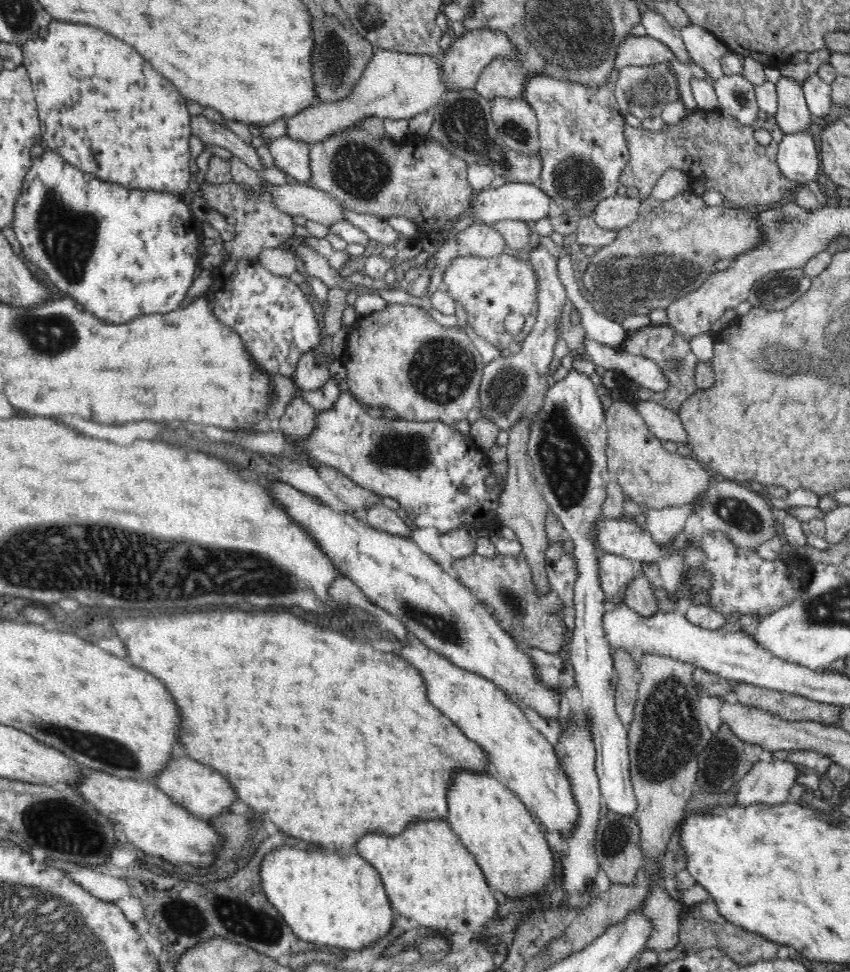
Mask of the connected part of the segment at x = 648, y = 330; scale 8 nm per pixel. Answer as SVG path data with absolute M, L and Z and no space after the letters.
M651 324L637 331L627 331L626 338L624 338L624 342L620 344L619 348L626 351L626 353L654 359L654 363L662 367L662 371L668 377L668 388L662 390L662 392L654 392L644 388L641 384L625 380L618 372L618 386L620 386L620 391L624 391L624 395L626 395L626 402L628 400L654 401L668 409L672 409L674 412L678 412L680 405L697 389L695 384L695 368L698 362L696 355L690 348L688 338L676 332L672 327Z

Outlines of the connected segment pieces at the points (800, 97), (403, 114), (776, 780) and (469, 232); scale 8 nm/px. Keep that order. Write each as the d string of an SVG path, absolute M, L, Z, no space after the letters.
M781 76L775 86L778 109L774 116L778 129L784 135L807 129L815 119L805 102L803 86L786 76Z
M376 48L373 58L366 66L360 81L350 92L350 97L338 103L318 103L298 115L286 118L287 135L290 139L300 139L310 146L326 140L331 134L348 127L362 125L364 118L391 119L392 121L413 118L419 113L431 111L442 101L447 92L440 64L441 54L406 54L389 49Z
M782 759L755 762L735 788L736 806L787 803L788 790L796 784L800 770L802 765Z
M475 221L455 235L461 254L476 257L493 257L508 251L502 233L492 225Z

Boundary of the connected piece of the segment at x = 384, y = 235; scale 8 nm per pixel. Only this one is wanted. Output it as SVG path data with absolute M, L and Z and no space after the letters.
M344 208L344 220L350 221L352 225L361 228L368 234L371 240L381 242L387 245L394 245L398 242L398 233L388 223L387 219L370 214L358 214Z

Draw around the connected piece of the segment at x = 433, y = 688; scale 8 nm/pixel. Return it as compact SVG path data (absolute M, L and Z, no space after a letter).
M407 631L406 636L407 639L397 656L417 668L417 671L422 675L428 700L470 740L482 747L482 750L487 754L489 773L520 797L521 802L528 807L545 833L558 832L560 836L567 835L576 826L579 810L570 788L569 778L559 763L553 744L540 731L534 729L521 707L504 693L504 689L500 689L486 677L457 667L452 661L448 661L448 658L426 647L410 631Z

